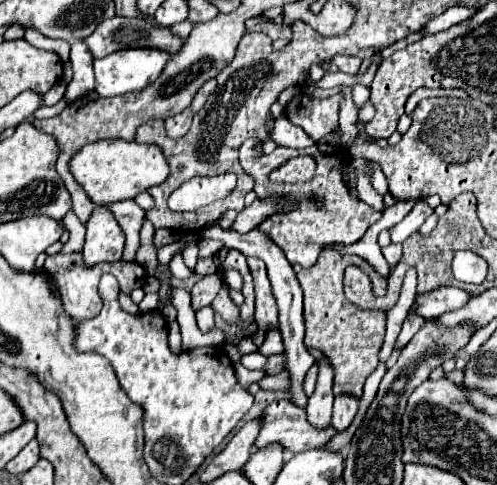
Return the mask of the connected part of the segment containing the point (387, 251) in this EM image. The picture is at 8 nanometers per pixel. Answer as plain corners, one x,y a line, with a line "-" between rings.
391,243
391,245
387,245
387,247
383,247
383,255
385,255
385,259
387,259
387,263
391,265
391,269
399,263
399,259
401,259
401,255
403,255
403,249
401,249
401,245
397,243

